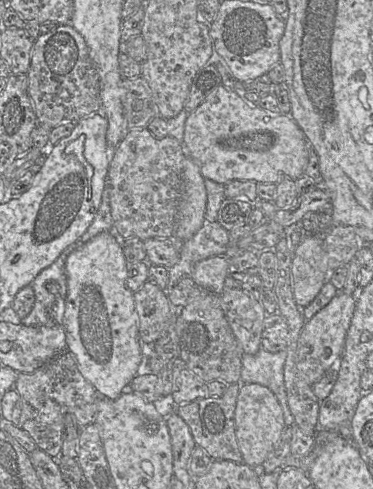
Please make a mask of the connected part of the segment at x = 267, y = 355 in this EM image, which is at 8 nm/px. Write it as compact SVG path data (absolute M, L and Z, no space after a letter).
M262 345L254 354L243 354L240 384L260 384L270 389L276 396L282 411L285 426L293 426L294 418L290 411L284 382L286 350L276 353L266 351Z

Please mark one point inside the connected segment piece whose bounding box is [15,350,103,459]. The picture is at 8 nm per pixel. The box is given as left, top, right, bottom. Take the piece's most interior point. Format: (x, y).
(58, 387)

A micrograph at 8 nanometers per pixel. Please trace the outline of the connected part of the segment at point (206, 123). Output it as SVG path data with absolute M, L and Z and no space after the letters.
M223 84L188 114L182 144L187 155L198 164L202 176L222 185L233 180L275 184L285 179L296 180L304 174L310 156L310 144L291 115L273 114L258 106L252 106Z

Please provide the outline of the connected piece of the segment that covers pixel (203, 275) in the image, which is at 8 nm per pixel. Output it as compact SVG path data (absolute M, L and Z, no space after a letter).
M219 255L196 263L193 270L193 280L196 286L220 295L225 289L228 260L229 258L225 255Z

